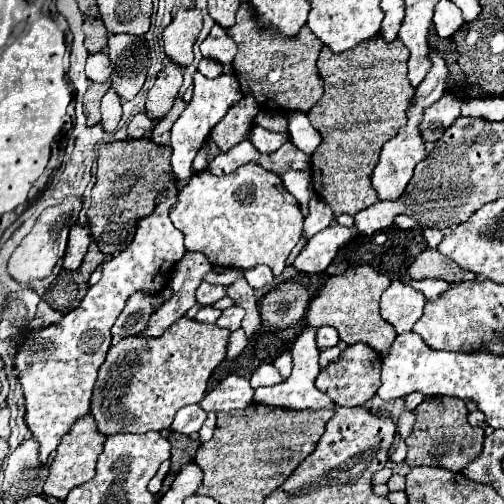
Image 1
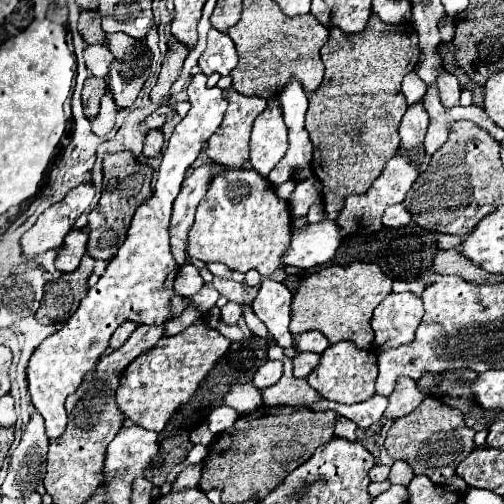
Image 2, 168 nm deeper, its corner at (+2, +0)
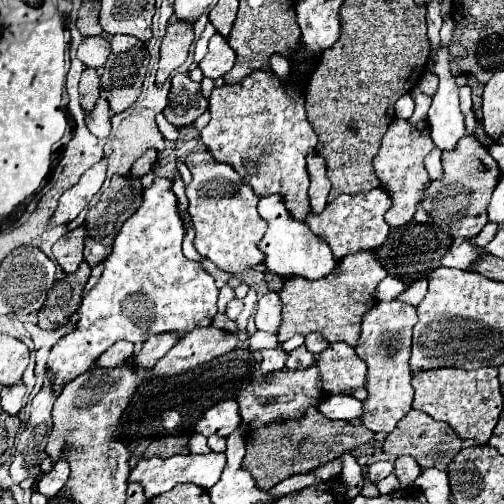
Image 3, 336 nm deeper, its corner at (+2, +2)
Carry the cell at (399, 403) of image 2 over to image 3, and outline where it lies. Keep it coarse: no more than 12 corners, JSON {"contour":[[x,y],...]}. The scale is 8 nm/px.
{"contour":[[378,302],[362,316],[362,426],[392,432],[412,410],[416,308]]}

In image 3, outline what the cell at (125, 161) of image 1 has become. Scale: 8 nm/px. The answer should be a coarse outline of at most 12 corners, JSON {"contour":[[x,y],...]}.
{"contour":[[114,176],[86,214],[84,260],[112,252],[124,222],[142,204],[138,178]]}

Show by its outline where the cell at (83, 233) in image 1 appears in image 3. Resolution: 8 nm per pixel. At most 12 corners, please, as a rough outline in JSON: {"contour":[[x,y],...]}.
{"contour":[[84,226],[70,230],[52,246],[64,272],[74,272],[82,258]]}

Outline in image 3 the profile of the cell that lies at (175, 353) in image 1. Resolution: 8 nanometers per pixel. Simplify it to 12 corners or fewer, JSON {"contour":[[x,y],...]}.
{"contour":[[214,326],[180,338],[146,376],[186,372],[236,348]]}

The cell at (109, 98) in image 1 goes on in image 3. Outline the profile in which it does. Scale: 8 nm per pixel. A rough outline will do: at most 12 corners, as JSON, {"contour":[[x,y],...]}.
{"contour":[[100,96],[86,114],[86,126],[96,138],[110,134],[110,108]]}

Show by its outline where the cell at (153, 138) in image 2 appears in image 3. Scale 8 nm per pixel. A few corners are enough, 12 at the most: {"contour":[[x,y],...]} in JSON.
{"contour":[[148,150],[136,160],[130,176],[142,178],[156,164],[158,152]]}

